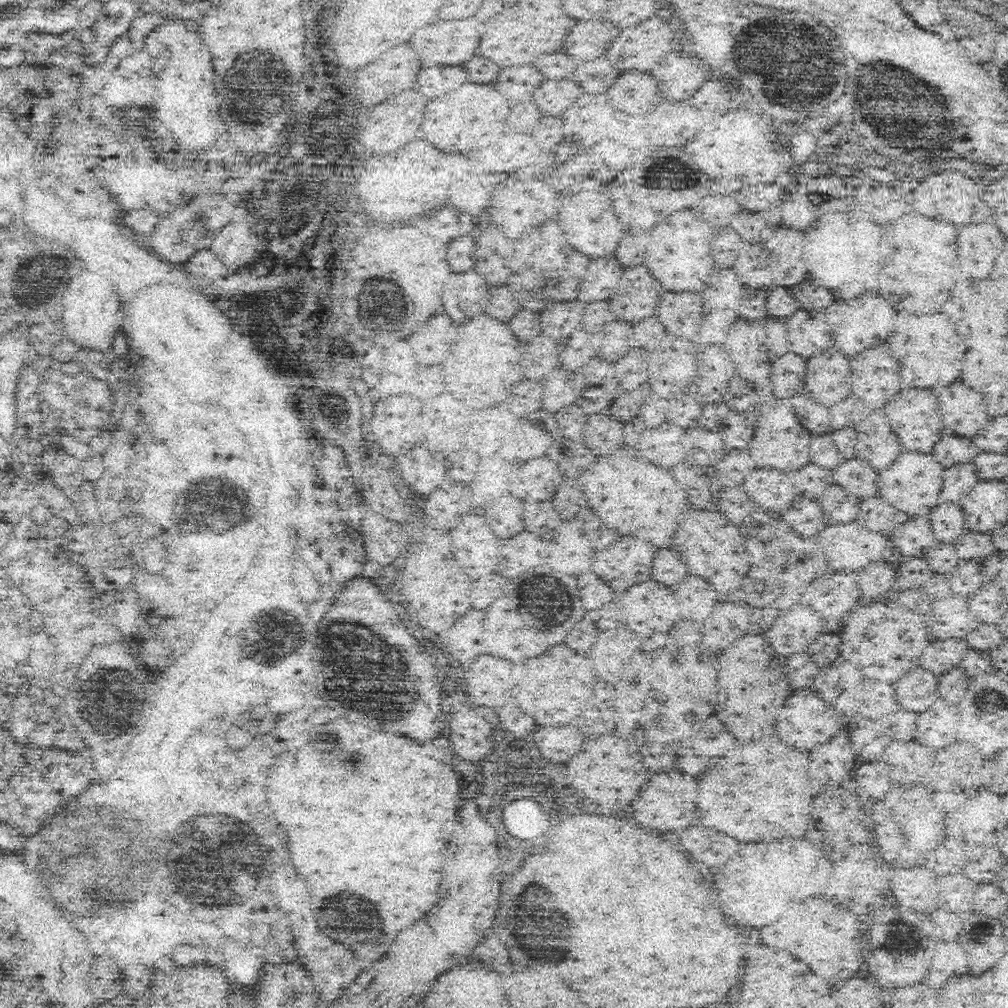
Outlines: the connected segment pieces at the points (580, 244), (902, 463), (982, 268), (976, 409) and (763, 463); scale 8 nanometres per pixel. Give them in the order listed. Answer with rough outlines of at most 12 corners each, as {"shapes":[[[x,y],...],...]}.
{"shapes":[[[601,190],[565,198],[558,221],[590,258],[627,234]],[[901,452],[878,491],[907,516],[940,501],[946,464]],[[996,224],[960,228],[960,256],[972,276],[990,274],[1006,236]],[[966,382],[940,392],[950,428],[976,436],[988,424],[988,402]],[[782,402],[760,406],[748,447],[759,468],[814,461],[812,432]]]}

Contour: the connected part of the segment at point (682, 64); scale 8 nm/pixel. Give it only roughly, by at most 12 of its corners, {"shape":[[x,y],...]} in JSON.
{"shape":[[680,52],[650,70],[661,100],[692,100],[708,82]]}

